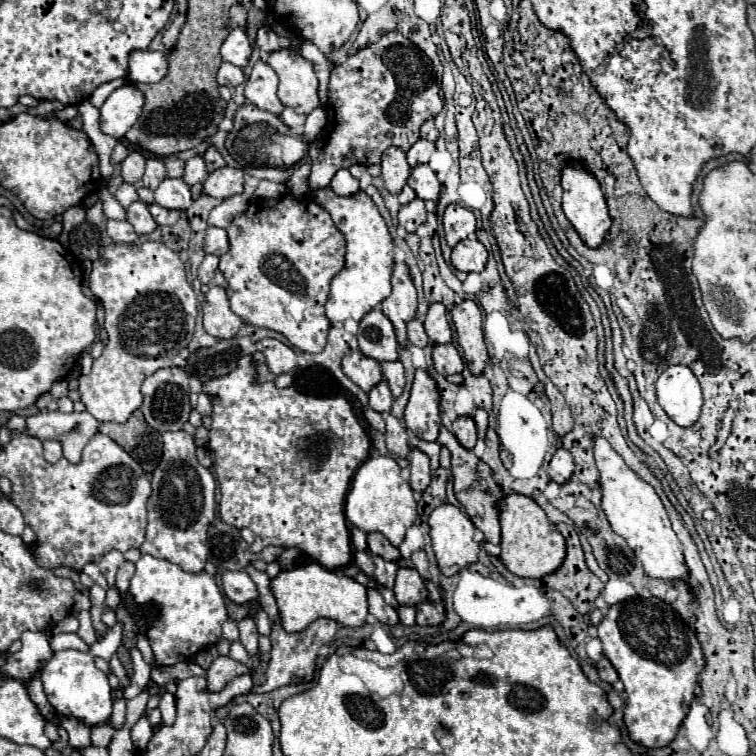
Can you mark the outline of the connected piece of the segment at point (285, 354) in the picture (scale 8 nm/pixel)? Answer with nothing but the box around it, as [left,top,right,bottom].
[261,338,297,376]

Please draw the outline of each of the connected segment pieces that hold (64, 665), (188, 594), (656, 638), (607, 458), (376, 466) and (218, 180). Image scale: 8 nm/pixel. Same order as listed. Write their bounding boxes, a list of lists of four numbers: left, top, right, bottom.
[[41,622,123,726],[129,554,227,664],[597,598,705,748],[595,438,687,582],[345,456,417,546],[203,168,243,198]]

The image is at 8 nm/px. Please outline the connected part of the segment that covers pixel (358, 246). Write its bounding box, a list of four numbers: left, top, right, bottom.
[315,188,395,322]

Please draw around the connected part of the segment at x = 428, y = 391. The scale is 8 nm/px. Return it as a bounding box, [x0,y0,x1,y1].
[405,368,441,442]

